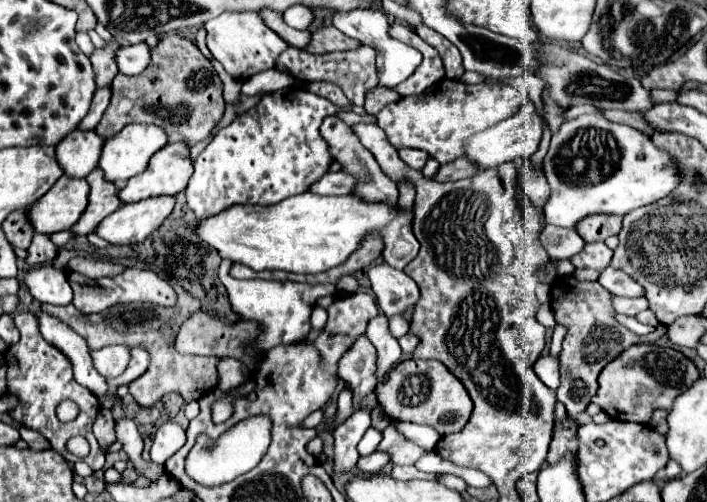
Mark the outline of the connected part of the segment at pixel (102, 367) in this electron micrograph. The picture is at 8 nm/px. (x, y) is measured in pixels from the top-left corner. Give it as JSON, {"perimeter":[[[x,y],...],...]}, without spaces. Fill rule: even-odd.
{"perimeter":[[[108,345],[96,351],[90,351],[94,368],[106,379],[121,375],[129,361],[130,349],[124,345]],[[110,357],[127,357],[126,360],[110,360]]]}

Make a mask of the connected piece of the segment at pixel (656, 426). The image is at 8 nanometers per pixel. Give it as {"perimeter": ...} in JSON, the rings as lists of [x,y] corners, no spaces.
{"perimeter":[[[656,409],[648,425],[650,425],[654,431],[660,431],[660,433],[664,435],[664,433],[668,431],[668,425],[666,425],[666,415],[668,415],[668,413],[666,413],[664,409]]]}

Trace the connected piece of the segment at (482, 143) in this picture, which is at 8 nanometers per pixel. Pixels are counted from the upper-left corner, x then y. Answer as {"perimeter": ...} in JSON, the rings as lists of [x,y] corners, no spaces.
{"perimeter":[[[528,101],[516,115],[500,121],[494,127],[488,127],[488,129],[472,135],[472,139],[468,139],[468,143],[466,143],[466,157],[472,159],[472,163],[476,163],[478,171],[498,167],[500,163],[514,161],[518,157],[528,159],[538,149],[540,135],[542,135],[542,121],[534,113],[534,103]]]}

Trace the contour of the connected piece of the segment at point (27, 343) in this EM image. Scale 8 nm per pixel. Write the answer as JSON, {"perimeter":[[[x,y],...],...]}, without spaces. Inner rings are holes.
{"perimeter":[[[20,313],[20,341],[16,345],[8,347],[8,351],[4,353],[4,363],[6,363],[6,393],[2,397],[18,397],[18,405],[12,411],[8,411],[8,415],[18,425],[40,431],[50,441],[52,449],[56,449],[70,463],[76,463],[78,457],[74,457],[66,451],[66,441],[74,435],[86,437],[92,449],[90,449],[90,455],[84,457],[82,461],[88,463],[94,471],[102,469],[104,451],[100,449],[96,437],[92,435],[92,423],[100,409],[98,397],[74,381],[72,365],[70,365],[68,357],[62,351],[58,351],[56,347],[52,347],[48,341],[44,341],[44,337],[40,335],[40,323],[32,313]],[[66,399],[70,399],[78,405],[78,417],[70,423],[62,423],[56,417],[56,407]]]}

